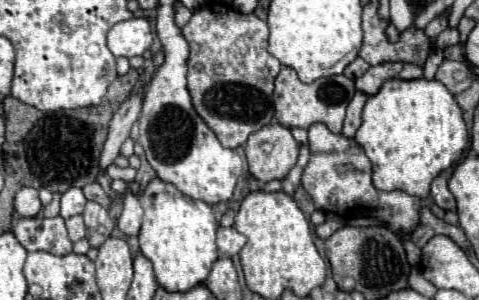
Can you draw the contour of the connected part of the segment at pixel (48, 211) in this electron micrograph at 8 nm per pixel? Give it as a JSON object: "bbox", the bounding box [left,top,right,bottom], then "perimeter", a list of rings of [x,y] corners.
{"bbox":[38,192,60,218],"perimeter":[[[54,192],[54,198],[48,206],[42,206],[42,210],[38,212],[38,218],[52,218],[52,216],[58,216],[58,210],[60,210],[60,192]]]}

